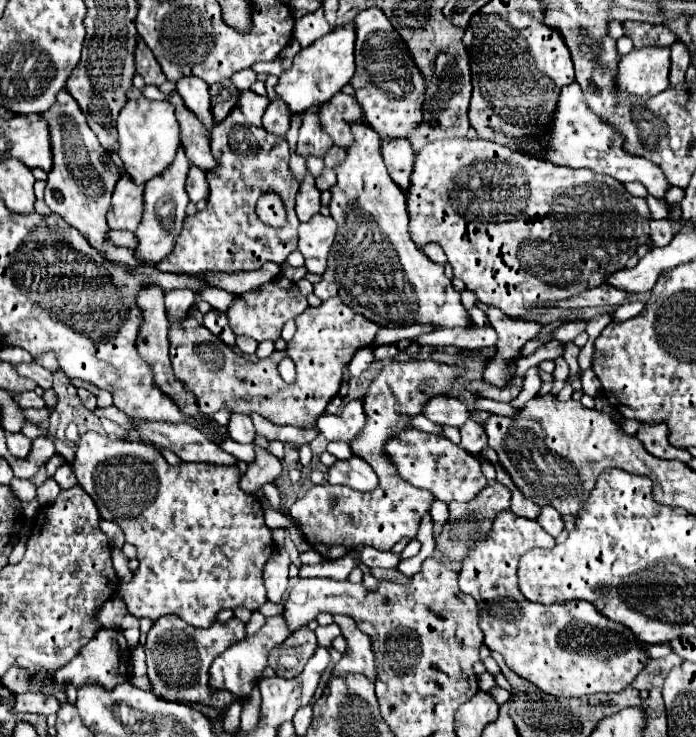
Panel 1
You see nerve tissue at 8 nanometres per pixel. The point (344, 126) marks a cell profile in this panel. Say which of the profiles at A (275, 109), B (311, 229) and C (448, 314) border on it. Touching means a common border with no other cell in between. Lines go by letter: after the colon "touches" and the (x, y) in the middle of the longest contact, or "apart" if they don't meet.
A: apart
B: apart
C: touches (351, 131)

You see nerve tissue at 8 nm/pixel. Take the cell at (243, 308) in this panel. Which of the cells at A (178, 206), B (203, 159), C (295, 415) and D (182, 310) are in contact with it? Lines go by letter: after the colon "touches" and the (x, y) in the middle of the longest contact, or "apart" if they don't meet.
A: apart
B: apart
C: touches (301, 313)
D: apart

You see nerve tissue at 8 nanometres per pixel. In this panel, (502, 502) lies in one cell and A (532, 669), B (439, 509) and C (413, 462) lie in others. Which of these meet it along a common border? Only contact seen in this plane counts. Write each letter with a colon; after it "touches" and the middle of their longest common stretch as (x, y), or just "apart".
A: touches (484, 534)
B: touches (445, 523)
C: touches (471, 499)

